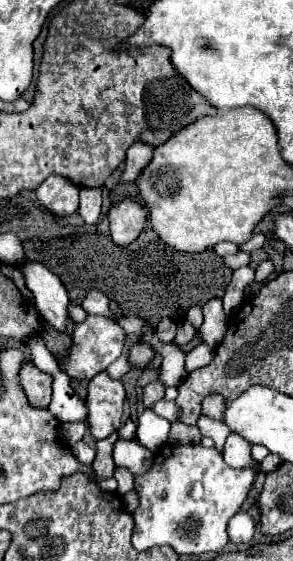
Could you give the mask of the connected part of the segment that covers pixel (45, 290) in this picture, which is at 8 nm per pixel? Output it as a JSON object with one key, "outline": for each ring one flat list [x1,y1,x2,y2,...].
{"outline":[[25,262,23,274,29,290,35,294,35,306,43,320,47,320,57,332,67,334,69,330,69,296,61,280,51,274,39,262]]}

